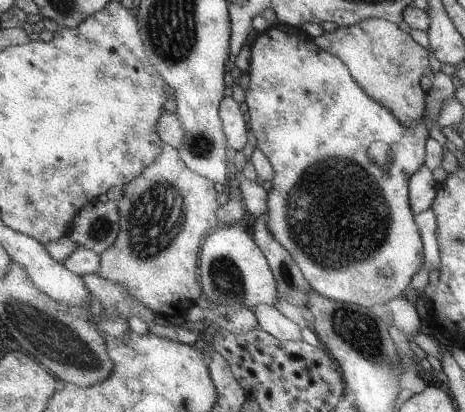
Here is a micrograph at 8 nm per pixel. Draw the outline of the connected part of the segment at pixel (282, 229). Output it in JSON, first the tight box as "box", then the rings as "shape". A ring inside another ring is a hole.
{"box":[245,26,429,308],"shape":[[[269,26],[266,30],[257,34],[252,42],[251,59],[248,69],[249,88],[246,92],[245,106],[249,110],[249,128],[257,137],[257,148],[274,166],[273,187],[268,192],[266,226],[271,235],[283,246],[301,268],[304,278],[309,282],[312,291],[320,296],[332,299],[346,305],[356,305],[371,308],[377,305],[387,305],[397,296],[404,295],[410,288],[414,276],[421,270],[424,264],[424,251],[420,231],[414,220],[414,212],[410,208],[409,185],[411,176],[425,165],[425,142],[429,138],[428,126],[419,124],[416,128],[410,128],[402,124],[394,113],[371,97],[357,80],[350,74],[350,70],[338,57],[319,49],[314,40],[301,28],[284,26]]]}

